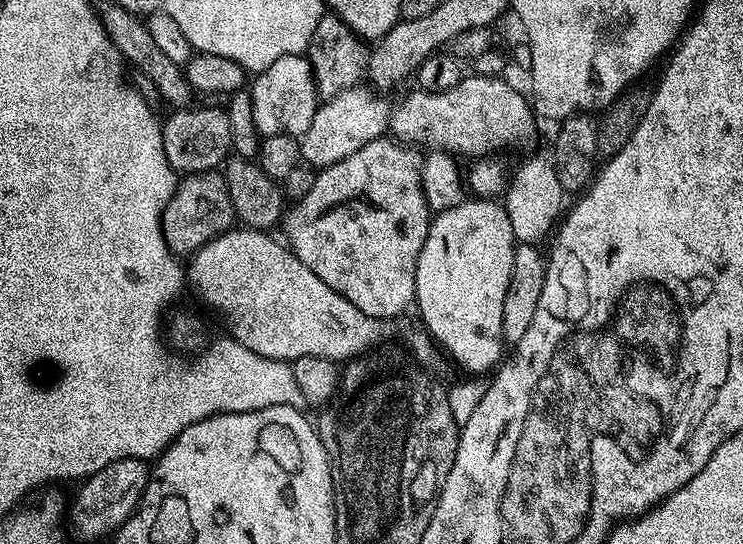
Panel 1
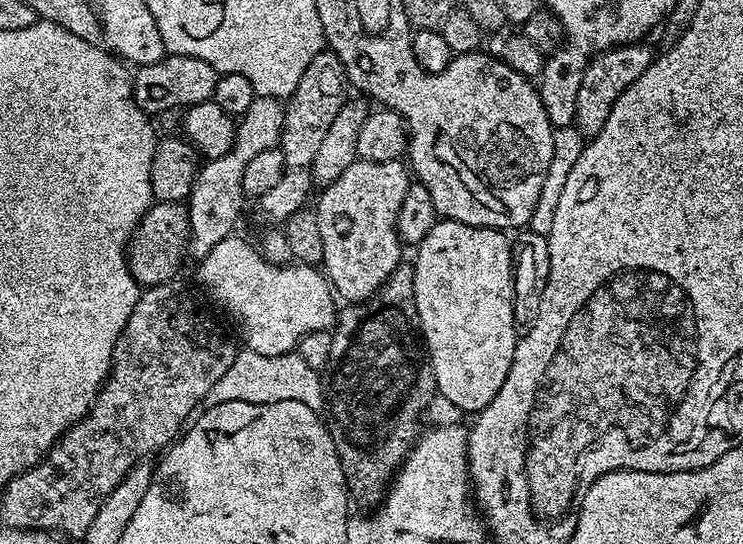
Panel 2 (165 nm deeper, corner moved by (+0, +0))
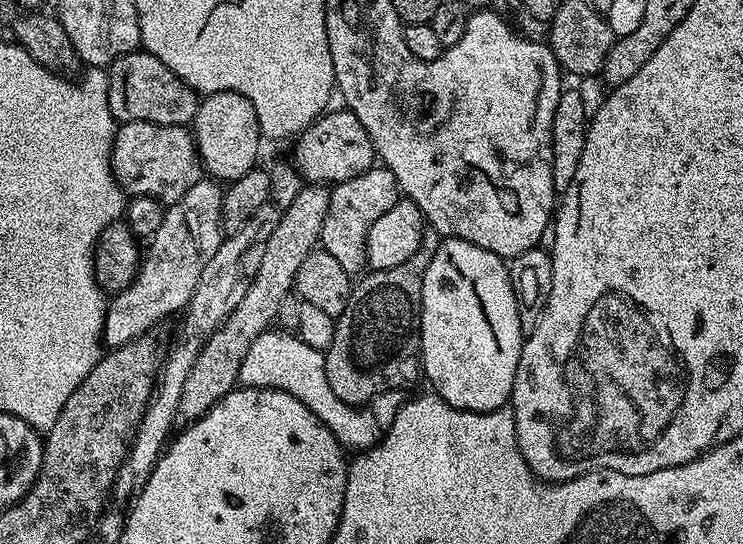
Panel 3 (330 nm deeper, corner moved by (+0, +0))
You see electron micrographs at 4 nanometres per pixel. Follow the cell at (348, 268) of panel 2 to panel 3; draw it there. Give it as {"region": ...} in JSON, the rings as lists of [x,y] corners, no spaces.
{"region":[[[373,166],[366,174],[358,174],[358,178],[350,178],[346,182],[335,185],[331,189],[330,210],[326,214],[326,222],[322,226],[320,244],[323,251],[328,252],[350,274],[366,264],[366,234],[370,234],[370,226],[390,210],[402,193],[396,184],[394,174],[383,166]]]}

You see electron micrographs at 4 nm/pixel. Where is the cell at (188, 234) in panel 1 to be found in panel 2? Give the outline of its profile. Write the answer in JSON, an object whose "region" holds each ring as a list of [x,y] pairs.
{"region":[[[153,203],[148,213],[140,219],[136,231],[128,246],[128,268],[137,284],[144,288],[153,288],[177,279],[180,263],[188,252],[188,209],[183,203]]]}

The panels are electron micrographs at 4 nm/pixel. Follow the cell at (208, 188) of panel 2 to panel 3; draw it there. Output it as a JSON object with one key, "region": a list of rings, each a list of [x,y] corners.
{"region":[[[202,178],[194,186],[190,186],[190,190],[186,190],[186,194],[182,194],[182,198],[178,198],[178,202],[167,205],[162,218],[162,226],[158,226],[158,230],[150,237],[149,244],[152,245],[143,253],[134,282],[130,282],[130,286],[126,286],[126,290],[115,293],[107,301],[102,340],[109,349],[129,344],[130,341],[136,340],[139,336],[152,330],[148,328],[154,327],[159,320],[166,319],[171,312],[180,314],[188,307],[190,298],[194,294],[194,286],[198,286],[198,277],[202,275],[206,262],[210,262],[210,258],[214,258],[214,254],[218,254],[218,246],[222,239],[220,219],[222,218],[223,197],[224,188],[215,179]]]}

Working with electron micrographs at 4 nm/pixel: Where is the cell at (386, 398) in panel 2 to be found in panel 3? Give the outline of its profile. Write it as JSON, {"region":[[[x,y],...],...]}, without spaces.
{"region":[[[425,235],[419,250],[406,258],[402,266],[390,266],[390,270],[369,271],[365,280],[355,281],[352,297],[348,299],[346,310],[335,317],[336,329],[334,342],[330,342],[328,351],[324,353],[326,378],[336,385],[336,392],[348,403],[358,406],[370,395],[380,396],[383,392],[392,392],[395,388],[404,388],[422,376],[420,358],[420,299],[426,266],[430,266],[430,258],[436,253],[437,237]]]}

